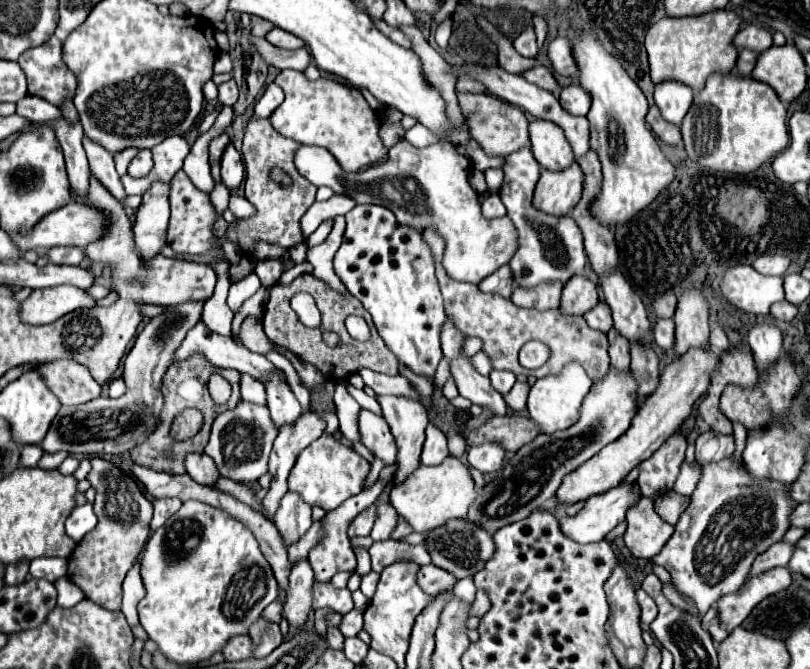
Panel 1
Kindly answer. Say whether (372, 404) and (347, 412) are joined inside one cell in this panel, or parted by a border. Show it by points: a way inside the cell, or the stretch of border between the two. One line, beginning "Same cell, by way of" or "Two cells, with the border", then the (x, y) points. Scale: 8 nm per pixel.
Two cells, with the border (348, 381), (346, 383), (346, 389), (348, 390), (348, 393), (358, 402), (358, 405), (360, 405), (361, 410)

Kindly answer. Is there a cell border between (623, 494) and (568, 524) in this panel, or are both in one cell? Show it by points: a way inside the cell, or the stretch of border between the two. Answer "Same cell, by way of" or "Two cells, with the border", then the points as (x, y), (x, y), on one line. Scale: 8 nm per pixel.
Same cell, by way of (613, 496), (592, 513)

